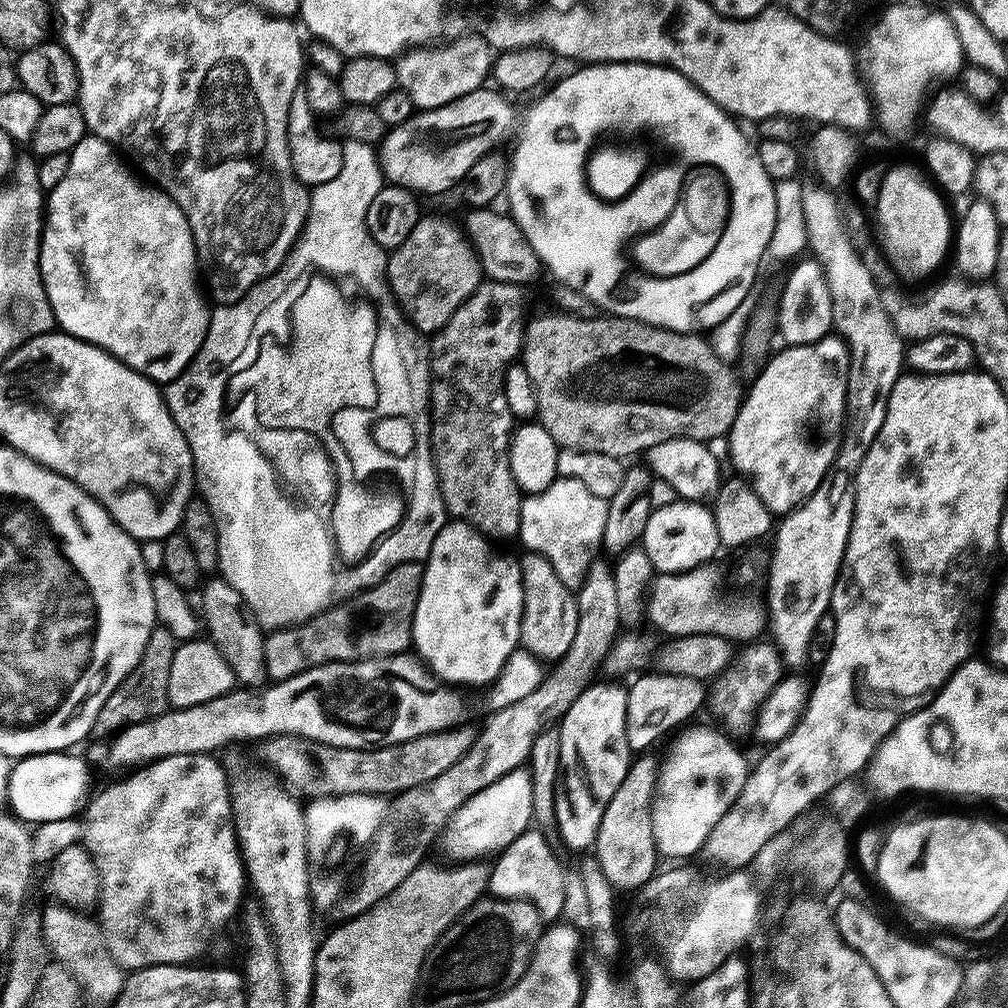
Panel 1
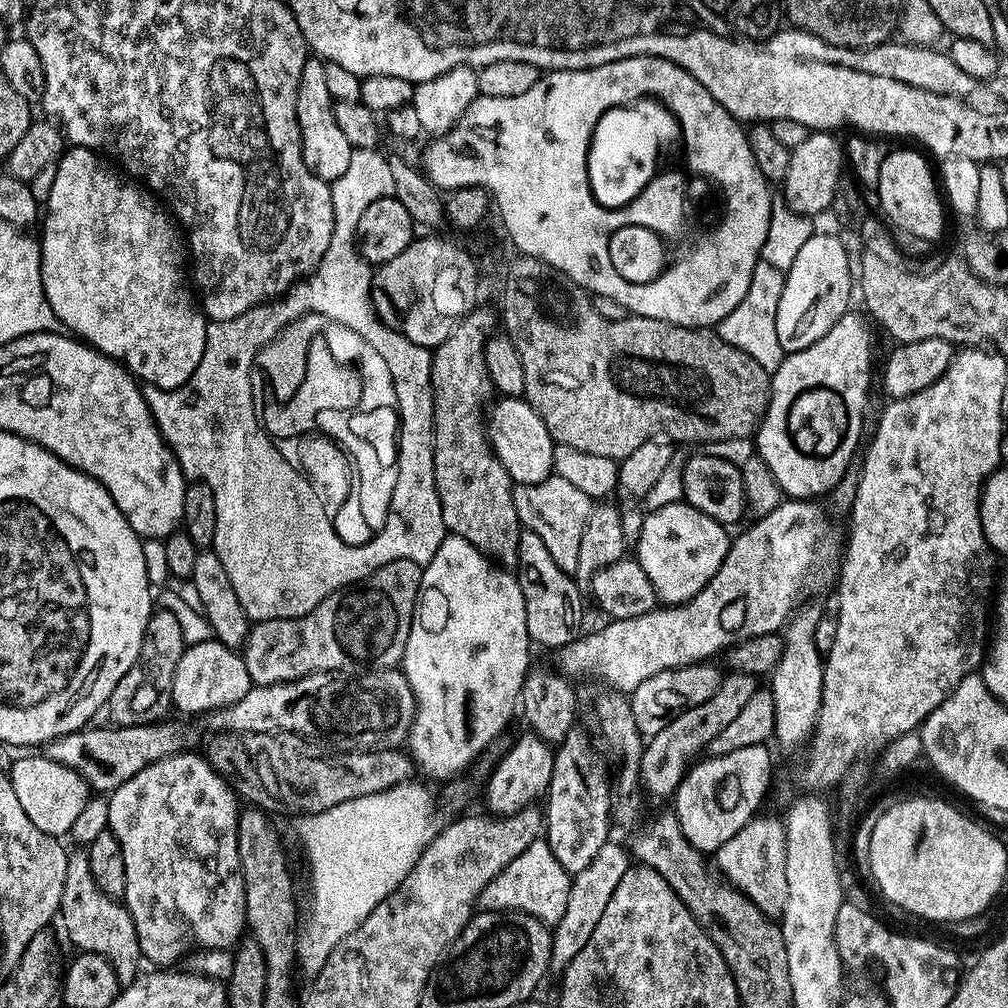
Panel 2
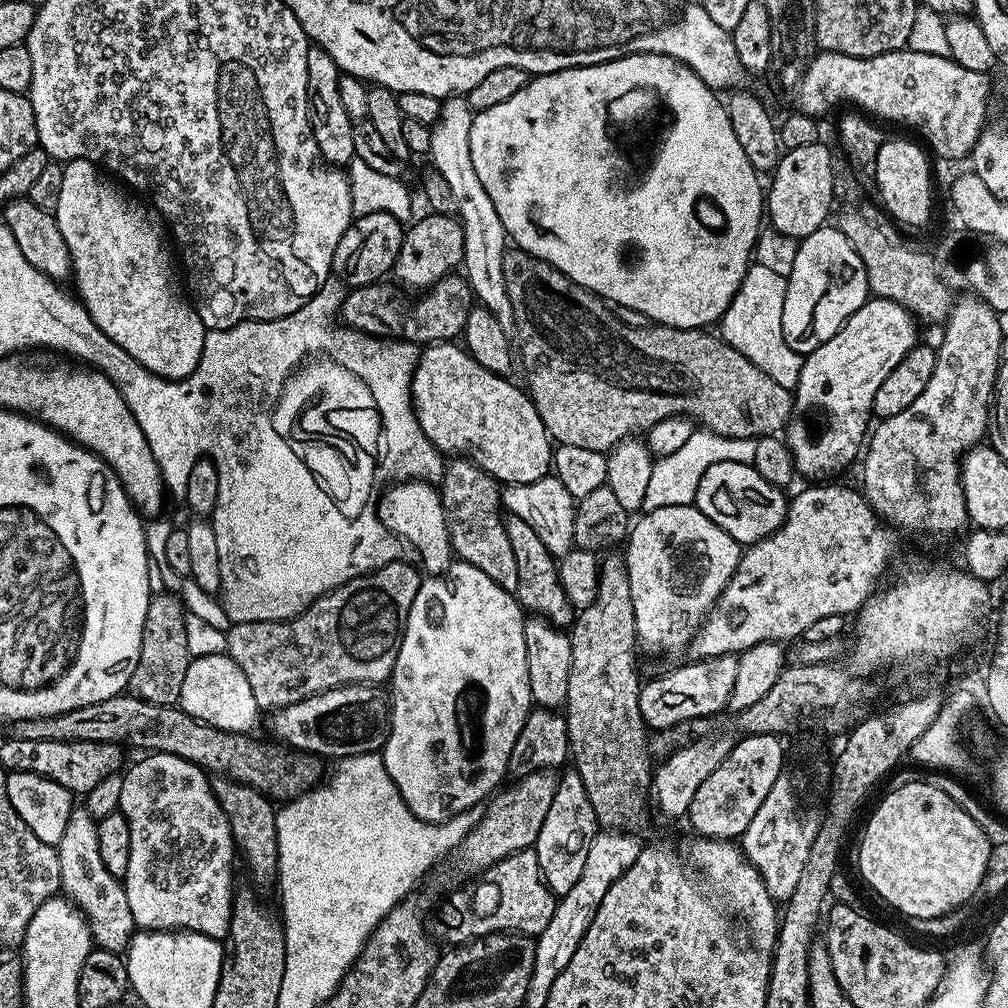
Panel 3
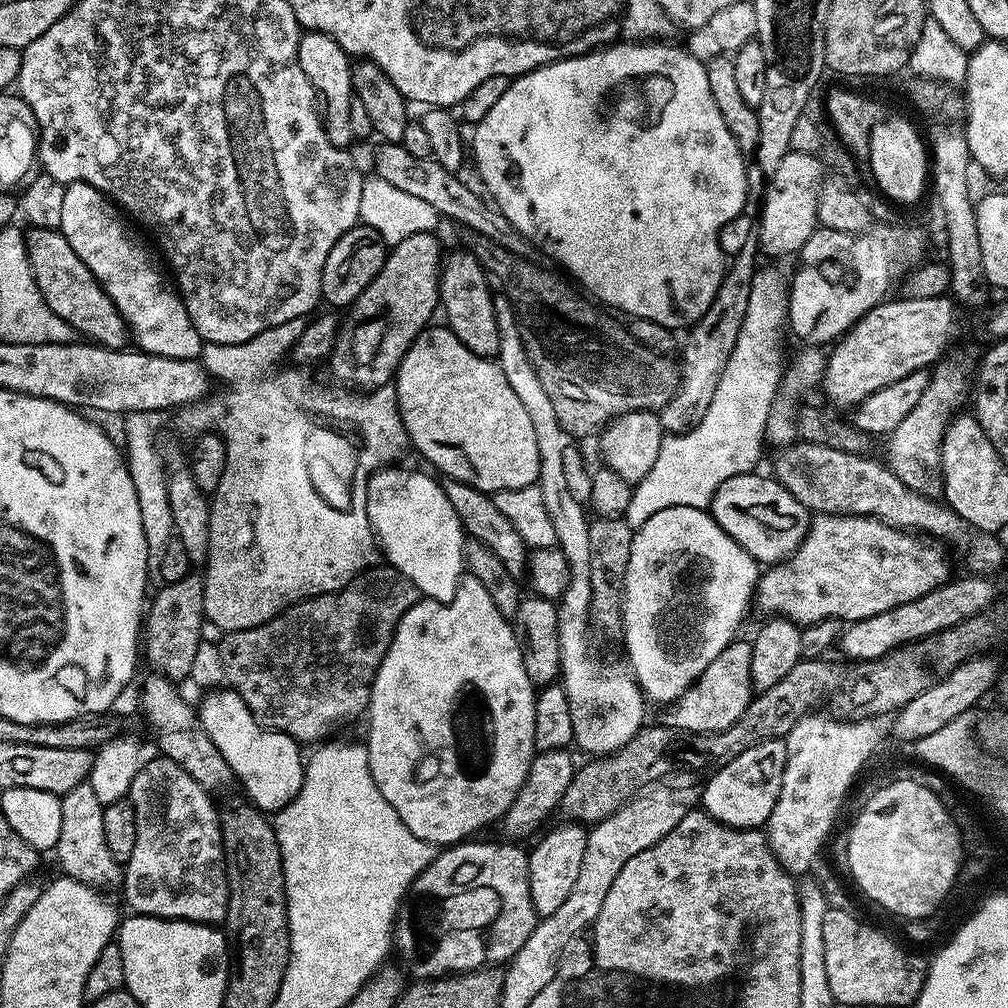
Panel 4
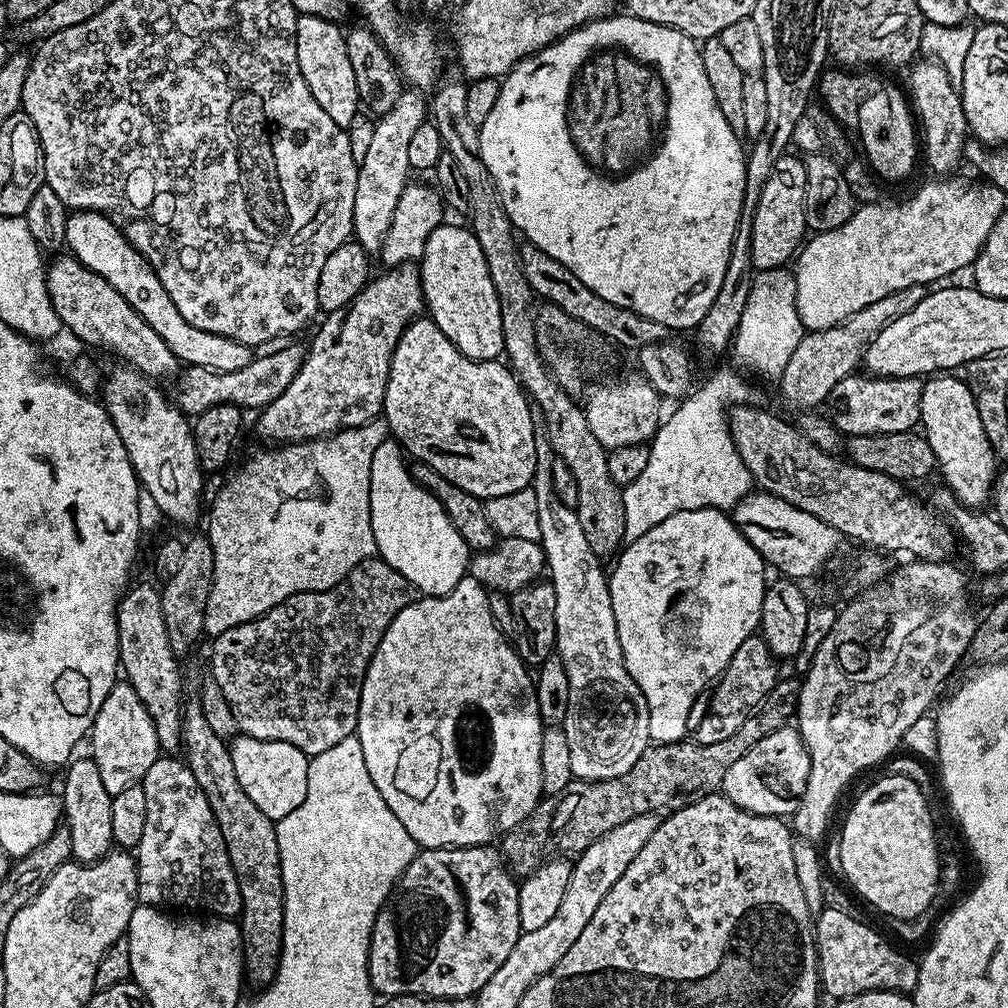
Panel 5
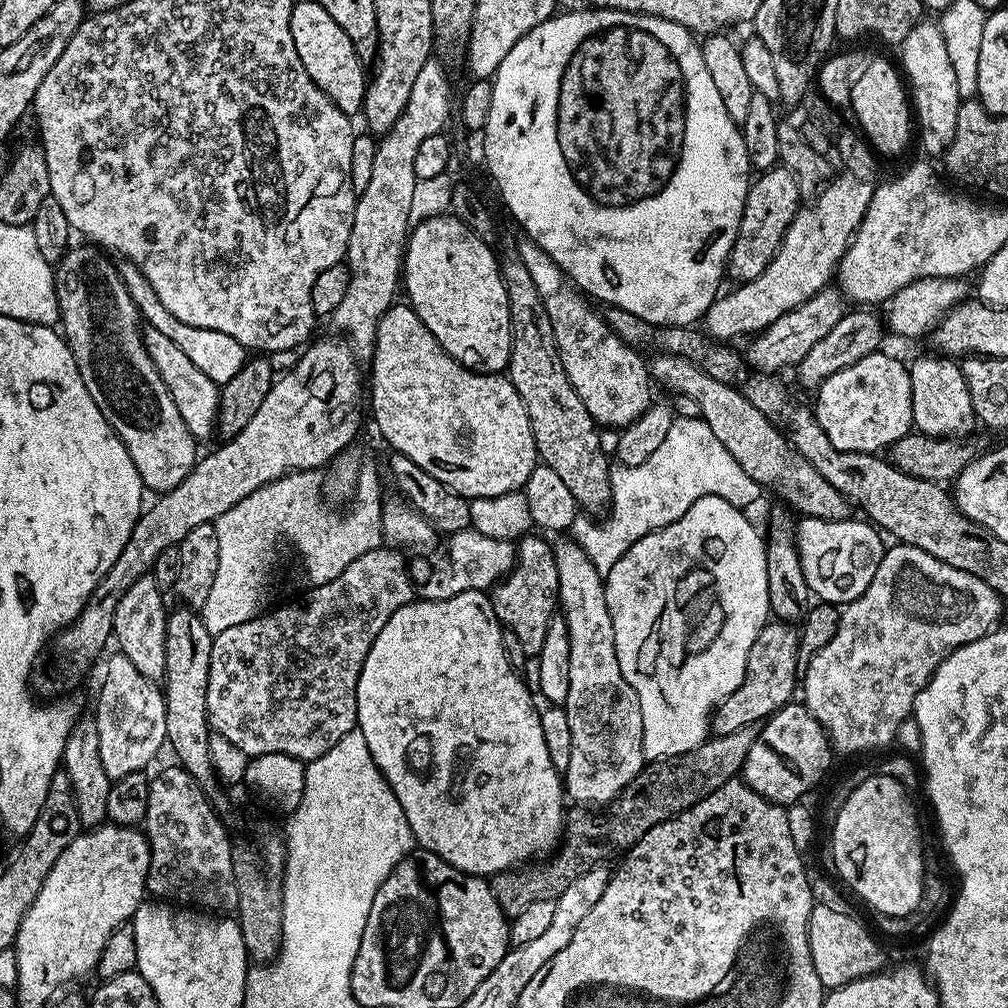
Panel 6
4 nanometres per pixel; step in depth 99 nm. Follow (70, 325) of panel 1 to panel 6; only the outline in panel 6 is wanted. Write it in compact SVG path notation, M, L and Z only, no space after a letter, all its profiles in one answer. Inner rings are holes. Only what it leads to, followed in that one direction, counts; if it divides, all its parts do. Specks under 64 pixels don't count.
M124 262L119 265L118 271L130 298L136 303L137 312L146 321L147 327L166 334L166 338L170 338L170 342L174 342L174 346L178 346L178 350L182 350L182 354L186 354L186 358L190 358L190 362L194 362L194 366L198 366L198 370L202 370L206 378L210 378L219 386L230 382L230 378L234 378L234 374L242 370L245 360L249 359L249 349L242 347L234 338L230 338L230 334L198 326L186 326L186 322L178 322L178 318L174 318L174 314L170 314L170 310L162 306L162 302L154 294L154 288L150 286L150 282L146 282L139 268Z

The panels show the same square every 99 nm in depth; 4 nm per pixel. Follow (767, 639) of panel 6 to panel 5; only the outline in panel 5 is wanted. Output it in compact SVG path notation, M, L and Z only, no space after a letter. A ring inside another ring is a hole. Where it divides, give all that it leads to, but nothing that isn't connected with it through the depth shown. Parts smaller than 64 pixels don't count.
M753 634L738 646L734 658L730 658L728 669L720 675L720 679L715 681L712 692L712 705L708 708L708 713L700 720L700 729L697 730L695 739L702 744L710 742L722 742L722 738L730 738L742 722L755 710L770 694L770 690L775 686L778 673L776 673L777 657L773 656L766 646L764 637ZM716 688L716 689L715 689Z

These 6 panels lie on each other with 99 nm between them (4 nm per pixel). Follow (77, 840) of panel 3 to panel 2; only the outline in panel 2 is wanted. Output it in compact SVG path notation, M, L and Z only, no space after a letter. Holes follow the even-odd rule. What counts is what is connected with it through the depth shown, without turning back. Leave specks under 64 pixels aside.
M74 850L68 852L68 861L66 862L66 882L62 884L62 902L58 913L59 923L64 923L64 932L68 935L70 943L80 952L89 952L110 962L118 982L123 986L132 983L136 979L138 972L136 968L142 964L140 947L138 946L138 936L134 930L134 918L130 918L128 907L115 896L108 896L100 889L98 882L94 882L94 874L90 874L90 858L87 851Z

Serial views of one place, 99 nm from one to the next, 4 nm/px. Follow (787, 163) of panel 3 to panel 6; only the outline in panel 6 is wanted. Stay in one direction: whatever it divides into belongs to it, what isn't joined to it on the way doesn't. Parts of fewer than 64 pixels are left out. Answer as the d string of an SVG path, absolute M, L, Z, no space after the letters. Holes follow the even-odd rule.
M783 166L770 168L759 173L760 176L748 185L748 197L742 210L742 218L738 226L738 234L734 238L734 246L728 255L726 272L736 279L737 285L758 278L770 266L770 262L780 249L782 238L790 226L790 222L800 211L802 201L796 175Z

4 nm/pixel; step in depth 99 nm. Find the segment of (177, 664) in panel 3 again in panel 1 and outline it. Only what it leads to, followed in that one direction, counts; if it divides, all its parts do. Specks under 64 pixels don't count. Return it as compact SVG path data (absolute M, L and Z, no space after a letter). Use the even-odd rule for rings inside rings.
M163 626L153 628L142 650L142 658L134 666L134 670L130 670L126 679L112 691L110 698L106 698L102 710L98 710L98 718L92 727L93 737L111 737L123 728L129 728L138 722L153 720L156 716L169 711L170 662L174 662L177 643L170 630Z

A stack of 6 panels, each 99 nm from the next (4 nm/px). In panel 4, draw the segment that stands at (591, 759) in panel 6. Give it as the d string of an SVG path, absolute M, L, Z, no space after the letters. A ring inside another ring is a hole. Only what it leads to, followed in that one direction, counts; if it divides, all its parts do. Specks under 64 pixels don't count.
M500 294L493 299L492 305L498 322L498 354L494 359L502 374L506 374L506 382L510 382L514 394L521 400L522 407L534 426L534 438L538 441L538 487L542 492L542 502L546 502L546 514L550 514L550 522L554 524L556 544L568 563L568 584L559 598L556 613L560 643L560 676L566 702L570 702L572 738L575 747L589 752L589 757L603 758L619 752L626 746L626 742L630 742L630 738L634 738L634 734L638 734L641 728L645 727L646 697L641 692L639 683L627 671L619 672L614 665L600 660L595 646L592 645L588 529L590 516L585 505L578 503L566 487L562 454L569 448L570 440L558 422L558 414L554 414L554 405L546 395L542 381L539 380L538 374L534 374L534 366L522 342L520 321L516 311L512 309L511 302L507 296Z

